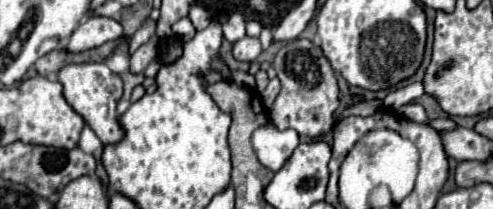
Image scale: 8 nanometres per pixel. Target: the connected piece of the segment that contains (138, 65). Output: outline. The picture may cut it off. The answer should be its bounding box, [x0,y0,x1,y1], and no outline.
[130,37,158,73]

